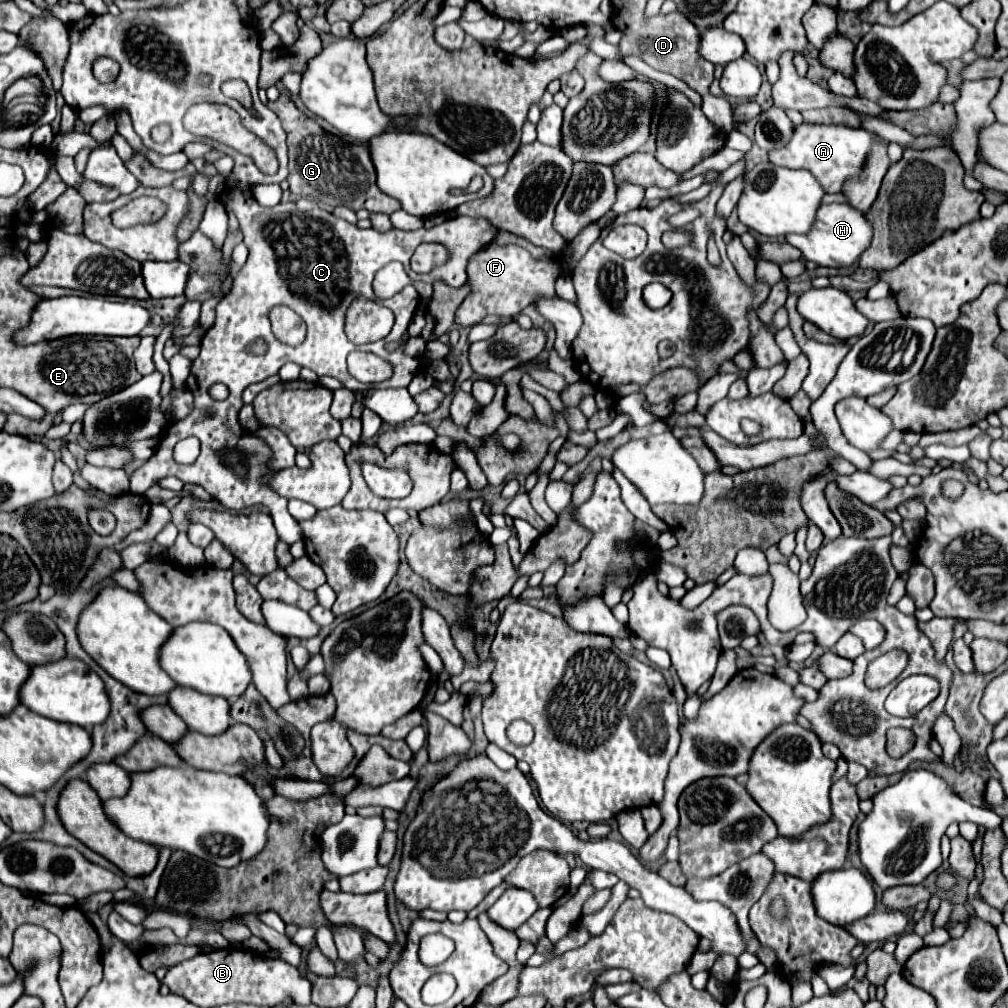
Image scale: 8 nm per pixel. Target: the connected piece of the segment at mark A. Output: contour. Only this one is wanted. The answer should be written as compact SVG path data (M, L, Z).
M798 124L794 126L794 134L790 142L780 148L768 152L768 158L776 166L786 168L804 168L814 174L820 186L826 192L842 192L842 184L846 178L860 174L860 166L870 152L874 142L874 134L862 128L848 128L848 126L826 126L826 124Z

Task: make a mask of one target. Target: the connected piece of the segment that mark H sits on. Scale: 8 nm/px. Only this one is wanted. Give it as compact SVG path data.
M822 204L816 212L816 220L806 234L788 234L786 242L802 252L806 260L816 262L818 266L828 268L846 268L854 264L860 254L870 246L872 238L872 226L870 222L848 204Z

